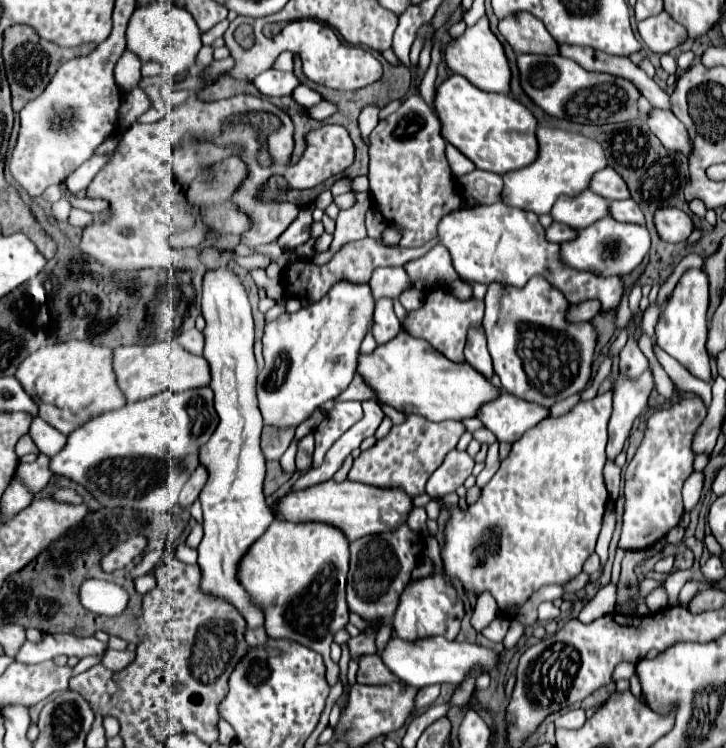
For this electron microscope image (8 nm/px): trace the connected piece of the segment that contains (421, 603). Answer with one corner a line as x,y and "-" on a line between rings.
432,575
432,577
424,577
420,581
412,581
406,585
404,593
400,595
400,605
396,609
394,615
394,629
398,633
400,639
404,641
418,641
418,639
426,639
426,637
448,637
454,639
456,635
450,633
450,625
448,625
448,613
454,607
454,601
458,599
454,587
450,583
444,581
442,575

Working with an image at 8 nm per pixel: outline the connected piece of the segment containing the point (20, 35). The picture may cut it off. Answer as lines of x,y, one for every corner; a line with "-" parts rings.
12,25
4,31
2,55
4,55
4,63
6,63
8,83
10,83
10,89
12,89
12,107
14,107
14,111
20,111
28,101
38,97
44,91
44,87
50,83
50,79
54,75
52,71
58,69
60,63
66,61
66,57
72,57
70,49
42,39
28,25

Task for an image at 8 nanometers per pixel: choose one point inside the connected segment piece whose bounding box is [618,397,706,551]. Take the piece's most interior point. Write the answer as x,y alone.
653,505

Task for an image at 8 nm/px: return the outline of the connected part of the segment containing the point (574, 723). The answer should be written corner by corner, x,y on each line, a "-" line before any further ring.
574,709
574,711
568,711
566,715
558,717
554,723
556,727
564,727
564,729
580,729
586,721
586,715
584,715
584,709

